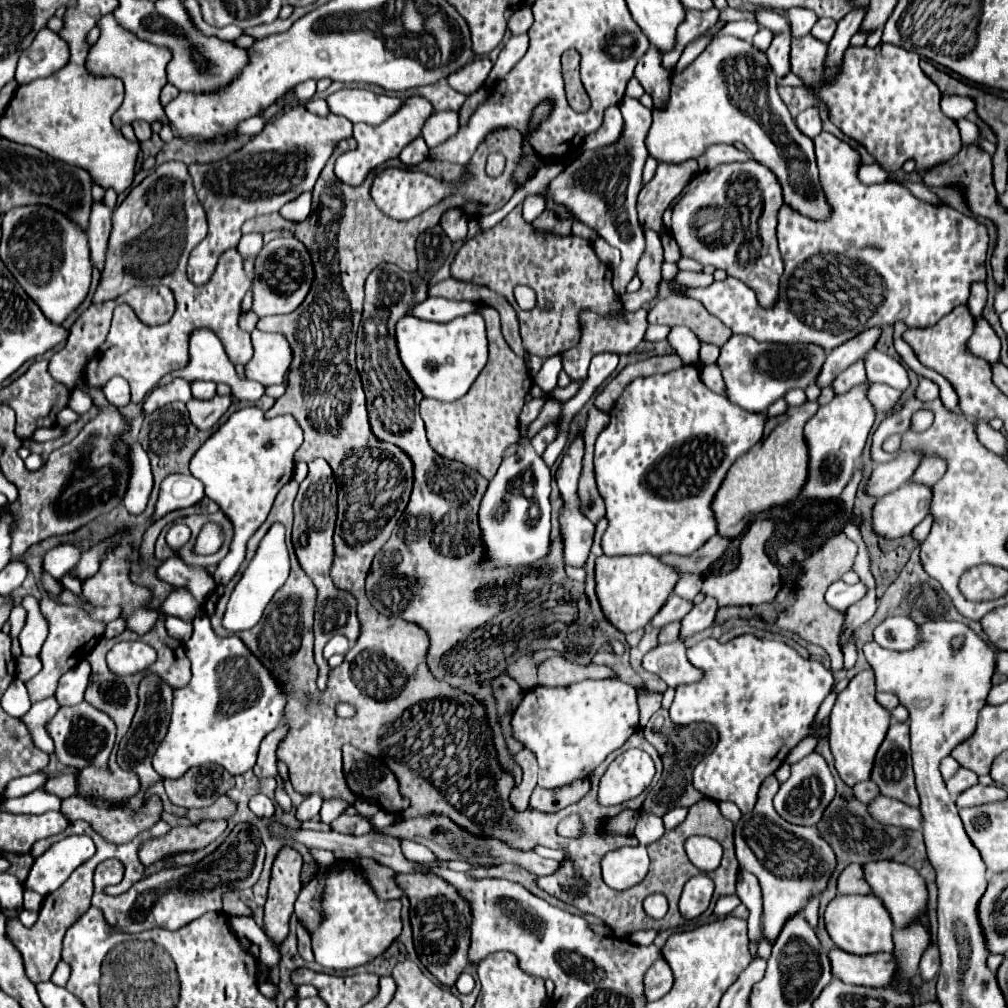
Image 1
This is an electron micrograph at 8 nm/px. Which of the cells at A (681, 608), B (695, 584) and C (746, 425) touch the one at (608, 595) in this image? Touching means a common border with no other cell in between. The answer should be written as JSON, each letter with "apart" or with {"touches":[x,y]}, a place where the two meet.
{"A":{"touches":[660,608]},"B":{"touches":[676,583]},"C":{"touches":[632,554]}}

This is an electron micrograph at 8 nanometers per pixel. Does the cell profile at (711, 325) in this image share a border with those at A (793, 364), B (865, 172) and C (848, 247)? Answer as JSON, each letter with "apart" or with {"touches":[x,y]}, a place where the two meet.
{"A":{"touches":[726,341]},"B":"apart","C":{"touches":[710,313]}}

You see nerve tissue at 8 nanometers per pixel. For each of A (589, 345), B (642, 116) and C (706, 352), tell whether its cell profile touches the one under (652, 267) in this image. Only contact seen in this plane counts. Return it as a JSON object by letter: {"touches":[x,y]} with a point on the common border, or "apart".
{"A":{"touches":[632,310]},"B":{"touches":[643,252]},"C":"apart"}

